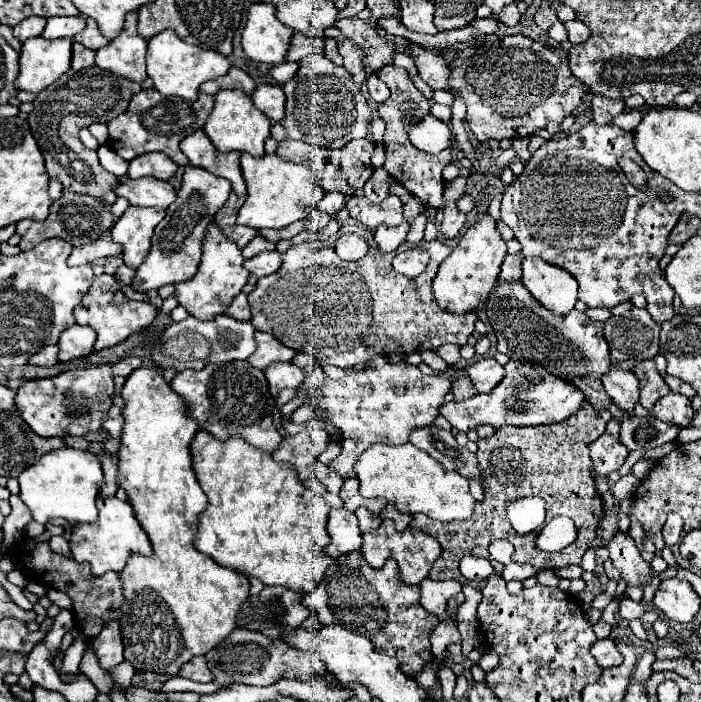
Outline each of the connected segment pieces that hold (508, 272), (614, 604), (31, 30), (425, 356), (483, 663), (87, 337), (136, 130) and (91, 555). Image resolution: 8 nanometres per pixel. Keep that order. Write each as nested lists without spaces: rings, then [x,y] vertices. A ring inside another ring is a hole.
[[[516,252],[516,254],[508,254],[504,264],[502,264],[502,272],[500,272],[500,282],[508,282],[508,280],[520,280],[520,274],[522,274],[522,254]]]
[[[622,598],[612,600],[612,602],[603,610],[605,612],[602,613],[602,619],[608,622],[612,628],[616,628],[618,626],[618,622],[616,622],[615,613],[618,611],[619,603]]]
[[[30,16],[30,18],[22,20],[20,24],[16,24],[12,30],[14,30],[14,36],[16,36],[20,42],[24,42],[24,40],[28,40],[28,38],[32,38],[32,36],[40,36],[42,30],[44,30],[44,26],[46,26],[46,18]]]
[[[426,350],[426,352],[422,352],[422,360],[434,370],[434,372],[442,372],[442,370],[446,370],[448,368],[448,364],[436,354],[436,352],[430,352],[430,350]]]
[[[490,648],[490,650],[486,650],[484,652],[484,656],[480,658],[480,662],[478,662],[478,666],[484,670],[484,672],[490,672],[494,666],[498,664],[498,654]]]
[[[74,324],[72,328],[68,328],[60,334],[58,362],[72,362],[72,360],[90,356],[94,342],[96,342],[94,330],[90,330],[88,326]]]
[[[154,88],[142,90],[140,94],[136,94],[132,98],[132,102],[124,114],[120,114],[118,118],[114,118],[106,124],[108,126],[108,146],[124,160],[132,160],[146,152],[164,152],[176,164],[186,166],[188,158],[184,156],[184,152],[180,150],[178,144],[180,144],[180,140],[184,140],[186,136],[190,136],[192,132],[200,130],[206,124],[212,106],[214,106],[214,96],[210,96],[210,94],[200,94],[198,100],[186,102],[184,98],[166,98],[166,96],[158,94],[158,90],[154,90]],[[156,106],[162,106],[164,112],[156,114],[154,112]]]
[[[116,496],[98,500],[96,524],[76,524],[72,528],[70,550],[72,550],[72,558],[76,562],[88,562],[92,566],[94,576],[102,576],[108,570],[120,572],[132,552],[138,552],[144,556],[152,554],[150,540],[146,538],[144,530],[140,528],[138,520],[134,518],[134,510],[132,510],[130,502],[122,502]]]

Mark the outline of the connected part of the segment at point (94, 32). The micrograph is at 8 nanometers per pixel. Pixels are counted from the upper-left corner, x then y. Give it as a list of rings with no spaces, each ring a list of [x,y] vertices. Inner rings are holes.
[[[88,18],[88,22],[86,22],[86,28],[84,28],[84,30],[82,30],[74,40],[80,42],[82,46],[86,46],[88,50],[94,50],[94,52],[100,50],[100,48],[104,48],[104,46],[108,44],[108,40],[102,38],[102,34],[100,34],[96,22],[90,20],[90,18]]]

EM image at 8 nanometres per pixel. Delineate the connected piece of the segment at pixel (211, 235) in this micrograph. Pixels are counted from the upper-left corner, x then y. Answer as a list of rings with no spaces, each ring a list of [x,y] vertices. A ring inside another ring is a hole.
[[[210,224],[202,240],[202,260],[198,264],[198,272],[194,274],[192,280],[174,284],[178,304],[184,306],[188,314],[192,314],[198,320],[212,320],[224,314],[234,296],[240,294],[242,286],[248,280],[248,272],[242,268],[242,262],[244,258],[238,246],[234,246],[234,242],[230,242],[216,224]]]

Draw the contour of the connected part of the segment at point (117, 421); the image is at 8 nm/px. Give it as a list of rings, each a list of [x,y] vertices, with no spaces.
[[[110,406],[108,418],[102,422],[102,428],[110,434],[110,438],[120,438],[122,434],[122,426],[124,426],[124,418],[122,418],[122,410],[118,406]]]

